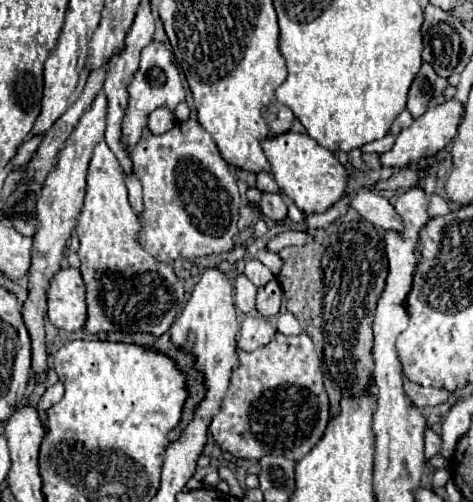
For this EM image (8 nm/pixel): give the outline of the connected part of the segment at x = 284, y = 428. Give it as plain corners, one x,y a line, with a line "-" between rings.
281,332
275,338
253,352
237,350
239,368
231,376
227,396
221,404
221,412
213,418
209,430
221,450
231,452
235,458
261,460
261,456
285,456
293,462
299,462
315,444
321,440
329,424
329,398
323,388
321,360
313,350
313,342
307,334
285,336

